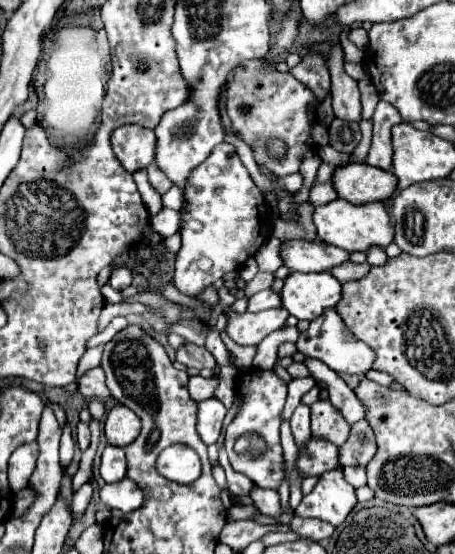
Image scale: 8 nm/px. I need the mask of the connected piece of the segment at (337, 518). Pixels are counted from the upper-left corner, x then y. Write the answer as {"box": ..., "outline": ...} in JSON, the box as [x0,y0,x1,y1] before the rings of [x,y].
{"box":[294,471,358,527],"outline":[[[330,471],[320,477],[312,493],[304,495],[294,513],[302,519],[322,519],[334,527],[342,525],[348,513],[358,503],[352,485],[342,477],[342,471]]]}

